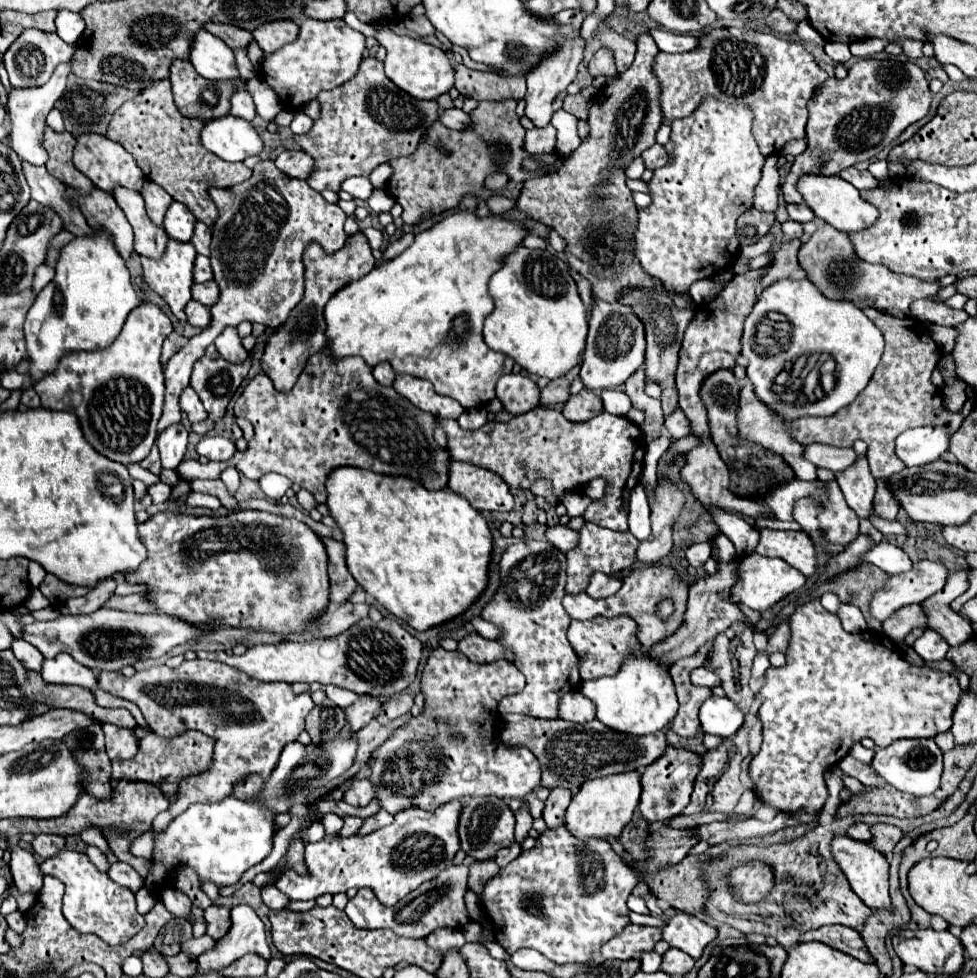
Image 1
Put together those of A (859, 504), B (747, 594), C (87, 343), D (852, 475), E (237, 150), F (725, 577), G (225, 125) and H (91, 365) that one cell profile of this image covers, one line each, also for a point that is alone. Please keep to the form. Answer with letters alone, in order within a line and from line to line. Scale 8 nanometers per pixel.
A D
B
C
E G
F
H

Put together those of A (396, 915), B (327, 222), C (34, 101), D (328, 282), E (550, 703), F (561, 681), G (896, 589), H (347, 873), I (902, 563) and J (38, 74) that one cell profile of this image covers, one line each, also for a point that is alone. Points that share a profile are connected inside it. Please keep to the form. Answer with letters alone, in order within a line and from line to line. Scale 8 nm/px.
A
B
C
D
E F
G
H
I
J

